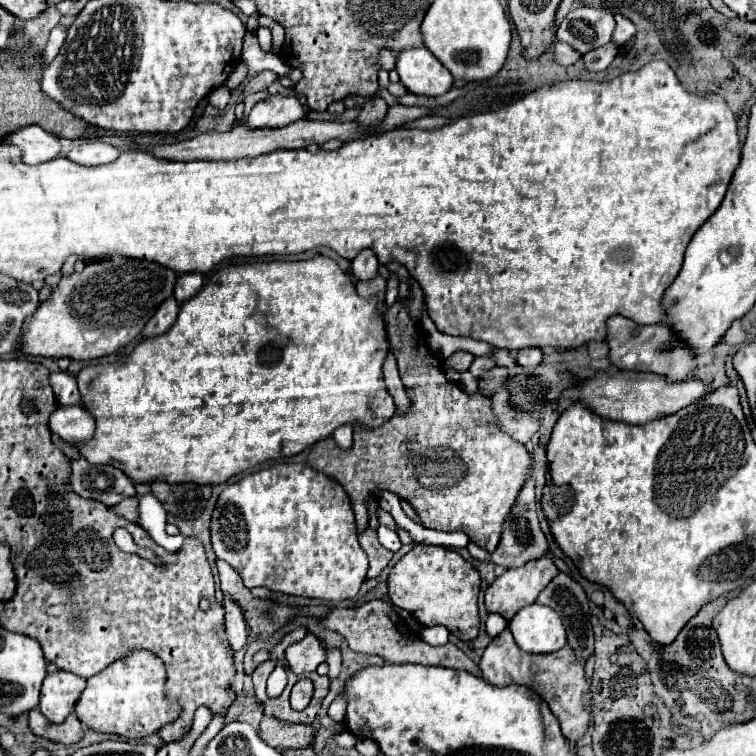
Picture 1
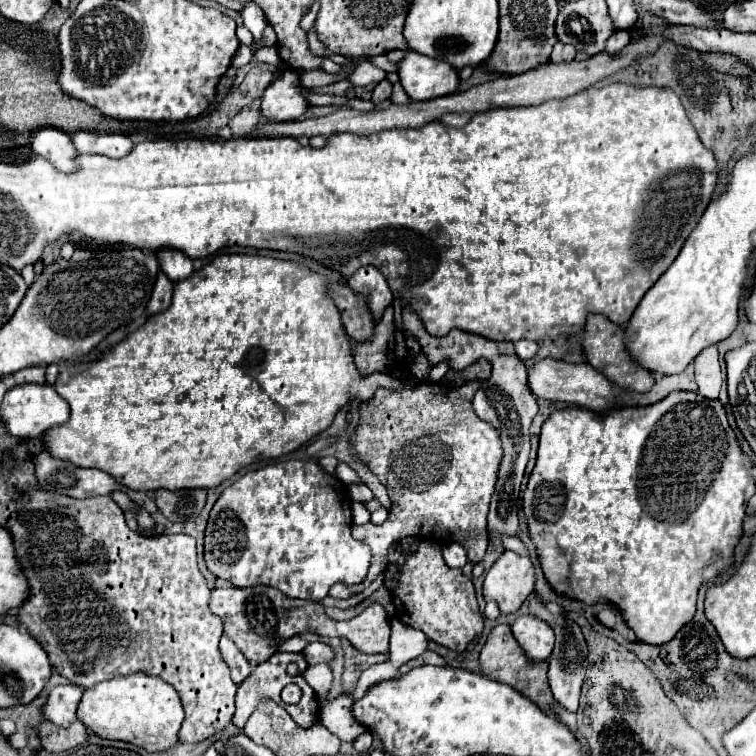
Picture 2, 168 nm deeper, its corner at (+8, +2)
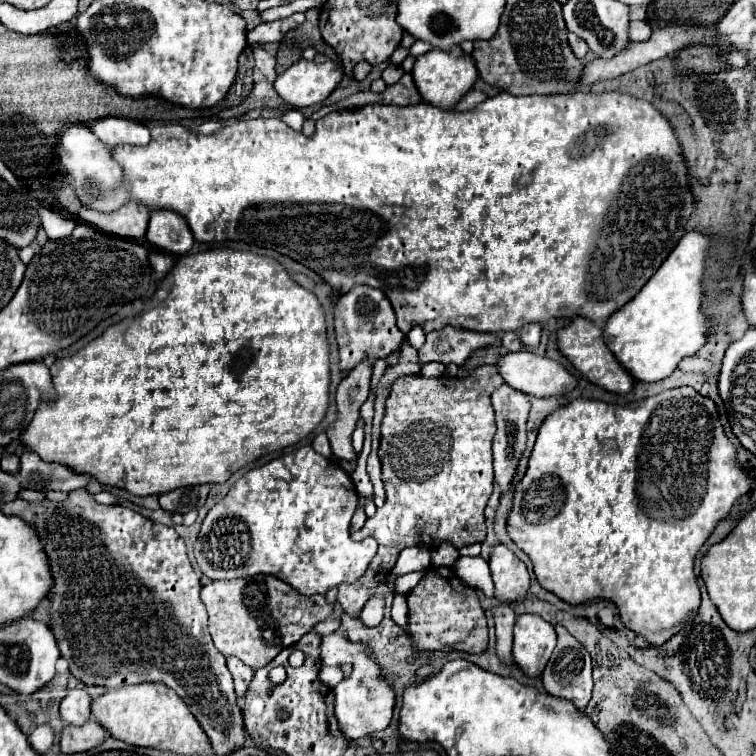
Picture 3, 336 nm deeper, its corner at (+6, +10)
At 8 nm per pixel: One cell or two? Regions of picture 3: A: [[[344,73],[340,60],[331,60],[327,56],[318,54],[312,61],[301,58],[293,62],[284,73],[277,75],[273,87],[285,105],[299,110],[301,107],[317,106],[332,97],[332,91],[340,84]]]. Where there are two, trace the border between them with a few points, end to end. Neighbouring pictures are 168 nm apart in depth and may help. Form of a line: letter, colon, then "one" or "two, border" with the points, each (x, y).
A: one

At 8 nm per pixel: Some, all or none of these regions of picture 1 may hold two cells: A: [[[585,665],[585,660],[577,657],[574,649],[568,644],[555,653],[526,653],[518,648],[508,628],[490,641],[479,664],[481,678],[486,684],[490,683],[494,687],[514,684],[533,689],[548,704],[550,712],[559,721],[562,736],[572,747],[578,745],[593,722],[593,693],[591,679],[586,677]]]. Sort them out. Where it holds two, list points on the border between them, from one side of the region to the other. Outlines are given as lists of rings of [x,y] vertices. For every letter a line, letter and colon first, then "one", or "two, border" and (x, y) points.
A: one

